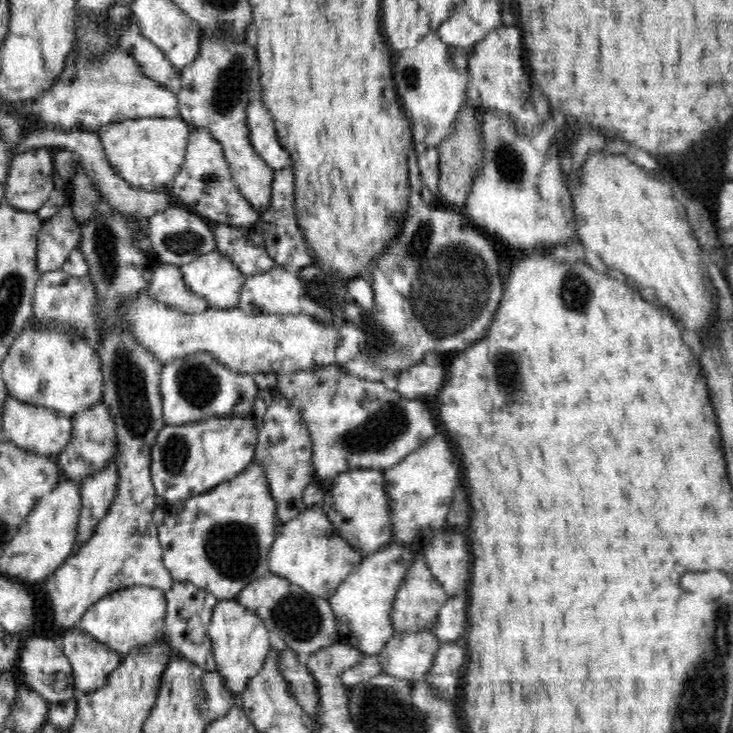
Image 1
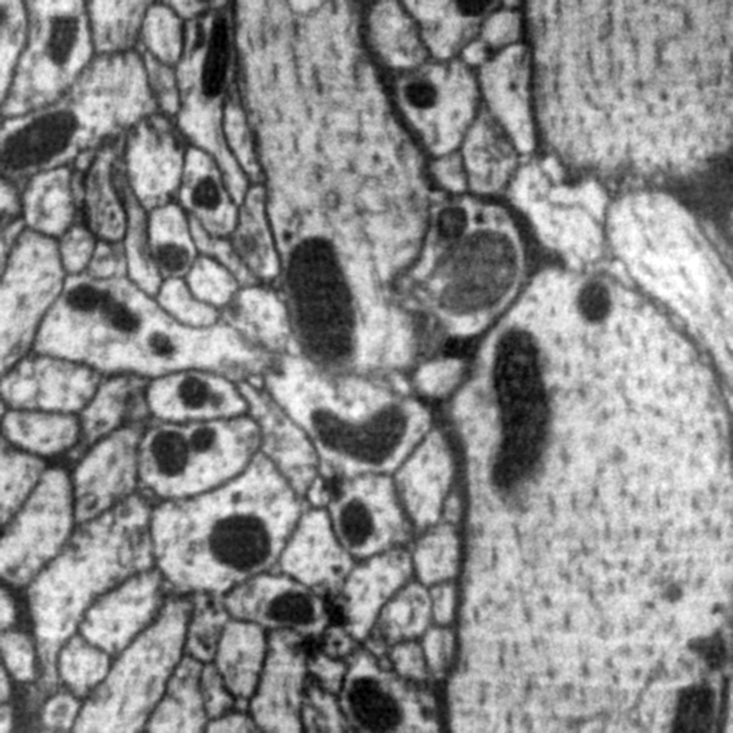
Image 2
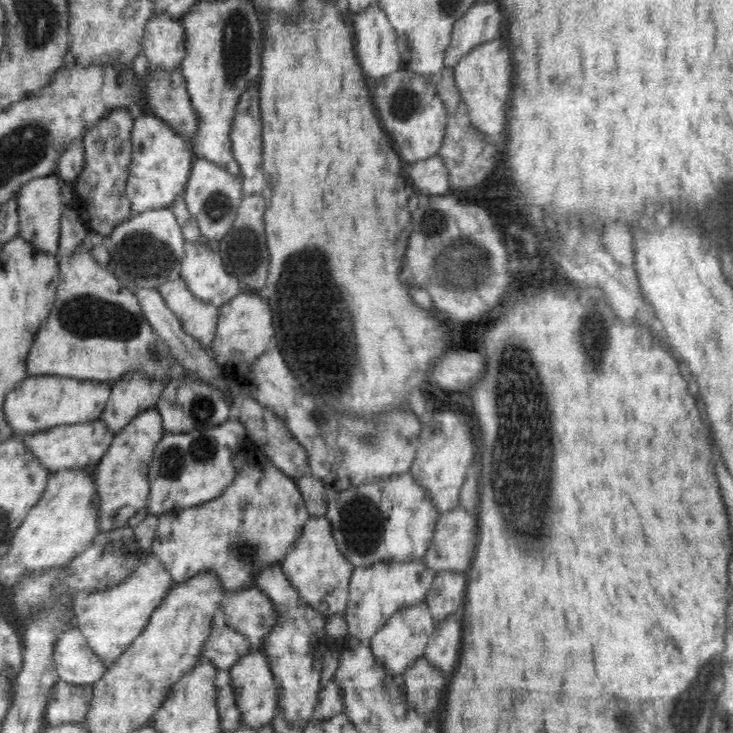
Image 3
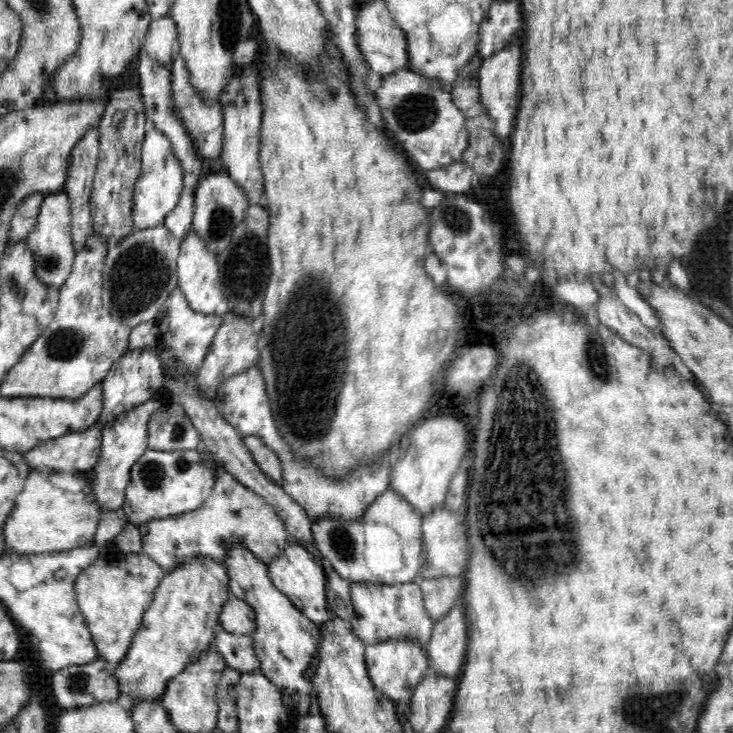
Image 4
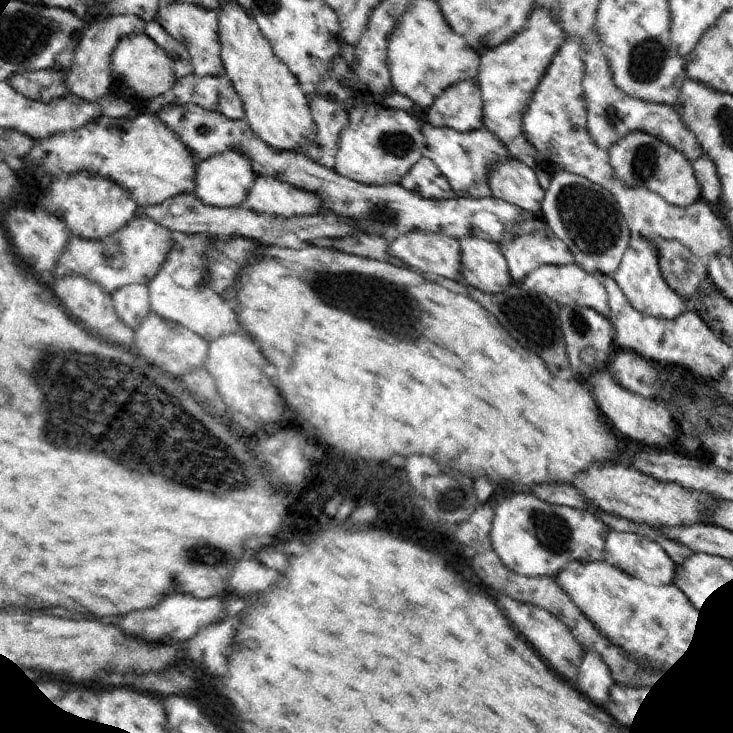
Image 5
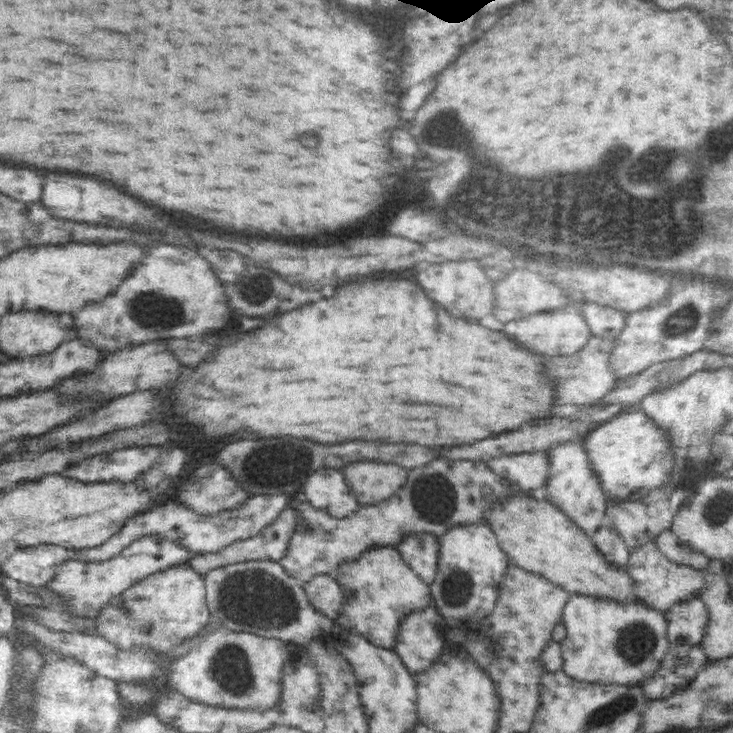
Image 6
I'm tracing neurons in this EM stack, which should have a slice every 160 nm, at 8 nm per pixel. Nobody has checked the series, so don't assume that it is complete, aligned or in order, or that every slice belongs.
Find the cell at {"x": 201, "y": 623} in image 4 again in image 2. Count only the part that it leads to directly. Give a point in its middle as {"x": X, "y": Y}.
{"x": 114, "y": 716}

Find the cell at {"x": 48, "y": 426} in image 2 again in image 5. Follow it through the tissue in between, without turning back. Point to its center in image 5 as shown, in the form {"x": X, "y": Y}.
{"x": 458, "y": 110}

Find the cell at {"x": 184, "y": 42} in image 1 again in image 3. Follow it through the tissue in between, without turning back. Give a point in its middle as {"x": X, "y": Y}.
{"x": 165, "y": 36}

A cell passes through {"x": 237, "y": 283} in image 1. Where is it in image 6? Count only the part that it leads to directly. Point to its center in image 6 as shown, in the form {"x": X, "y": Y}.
{"x": 202, "y": 534}

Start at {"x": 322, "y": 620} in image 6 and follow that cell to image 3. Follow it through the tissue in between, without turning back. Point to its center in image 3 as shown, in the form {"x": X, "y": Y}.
{"x": 147, "y": 250}

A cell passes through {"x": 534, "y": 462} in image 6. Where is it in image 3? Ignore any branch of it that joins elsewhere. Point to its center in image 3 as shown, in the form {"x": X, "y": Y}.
{"x": 253, "y": 525}

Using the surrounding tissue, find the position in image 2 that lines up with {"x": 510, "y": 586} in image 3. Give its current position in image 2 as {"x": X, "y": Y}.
{"x": 511, "y": 589}

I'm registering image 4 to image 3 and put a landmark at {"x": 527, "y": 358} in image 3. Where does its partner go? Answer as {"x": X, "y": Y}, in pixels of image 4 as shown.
{"x": 524, "y": 348}

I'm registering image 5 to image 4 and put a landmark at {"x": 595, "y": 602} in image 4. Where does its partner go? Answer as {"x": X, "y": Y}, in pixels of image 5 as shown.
{"x": 24, "y": 427}

